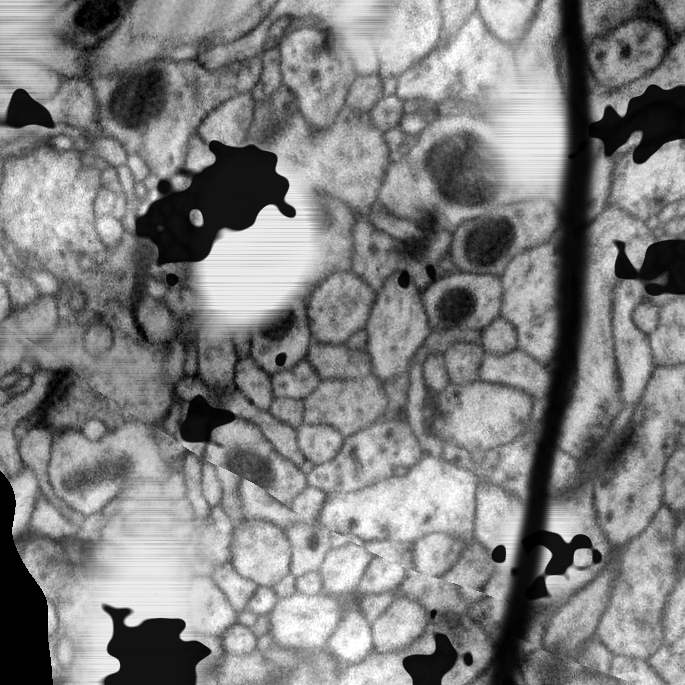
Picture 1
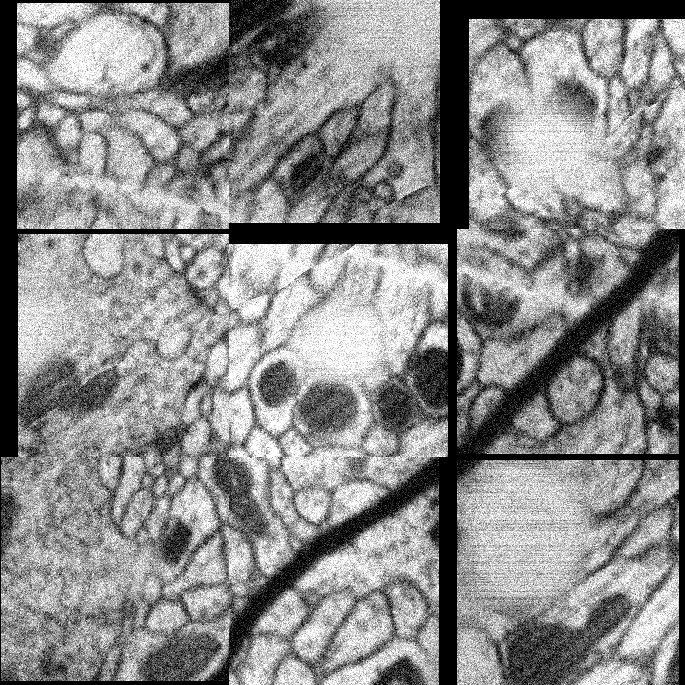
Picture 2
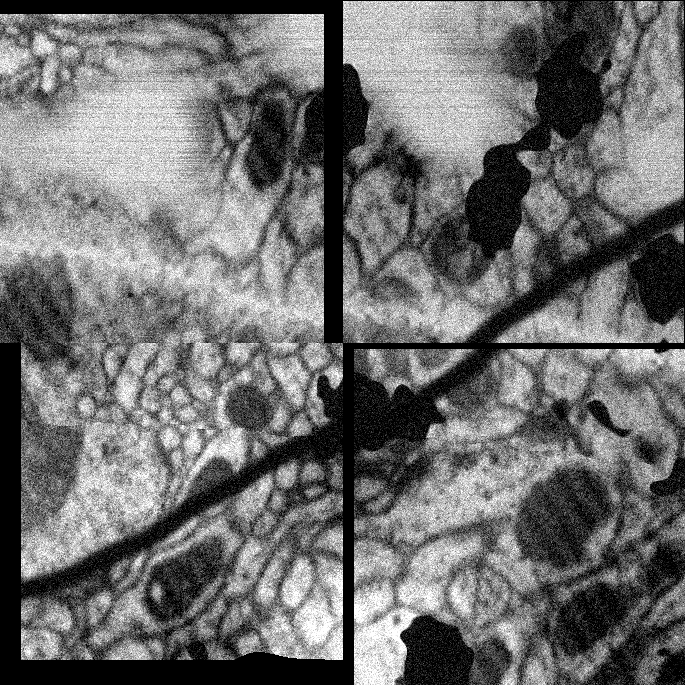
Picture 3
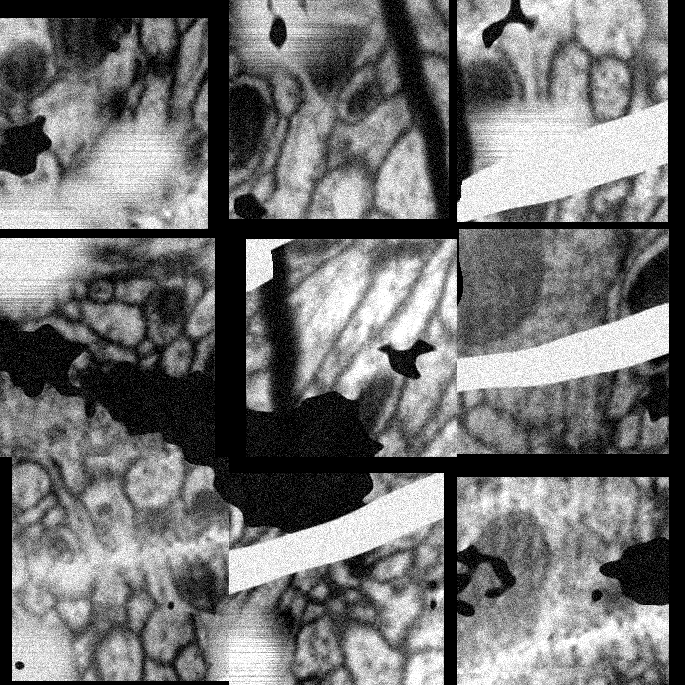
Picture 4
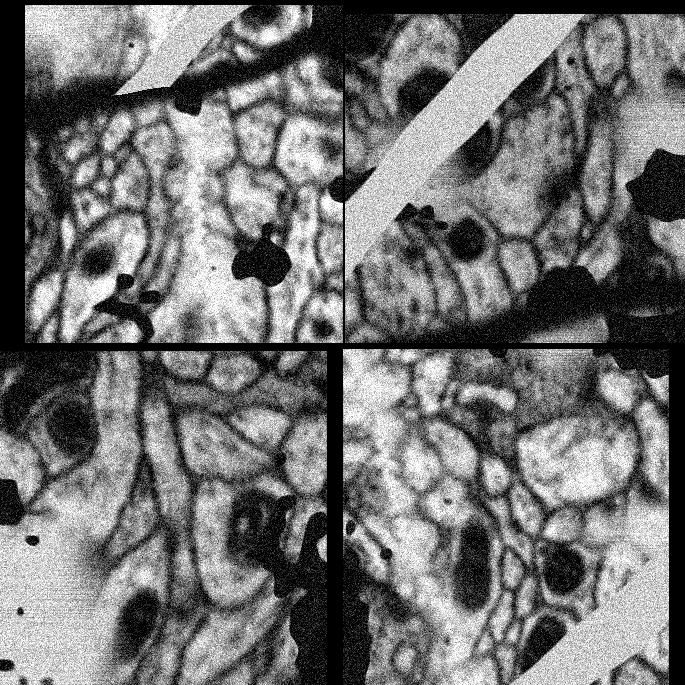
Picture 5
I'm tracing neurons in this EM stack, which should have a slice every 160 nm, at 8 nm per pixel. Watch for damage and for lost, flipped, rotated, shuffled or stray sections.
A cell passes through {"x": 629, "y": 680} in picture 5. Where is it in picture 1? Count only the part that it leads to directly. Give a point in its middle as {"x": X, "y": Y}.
{"x": 339, "y": 308}

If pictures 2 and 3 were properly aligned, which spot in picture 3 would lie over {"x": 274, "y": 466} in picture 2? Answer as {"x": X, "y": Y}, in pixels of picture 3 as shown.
{"x": 299, "y": 392}

